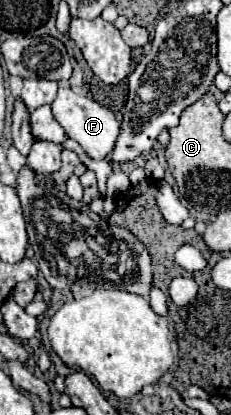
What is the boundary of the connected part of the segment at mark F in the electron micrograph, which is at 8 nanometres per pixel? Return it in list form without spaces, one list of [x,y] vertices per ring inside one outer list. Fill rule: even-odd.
[[[67,84],[59,86],[57,98],[53,100],[51,108],[53,108],[53,114],[55,114],[57,122],[61,122],[61,126],[69,134],[69,138],[73,138],[75,142],[79,142],[81,148],[91,158],[105,158],[105,156],[109,156],[109,152],[115,146],[115,138],[119,134],[119,124],[115,120],[115,114],[109,108],[97,104],[95,100],[91,100],[91,98],[87,98],[83,94],[73,92]]]

